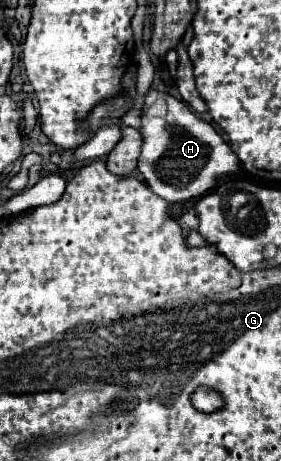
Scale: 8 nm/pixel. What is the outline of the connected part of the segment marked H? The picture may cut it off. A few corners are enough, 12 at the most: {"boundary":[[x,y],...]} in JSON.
{"boundary":[[149,90],[137,170],[163,200],[211,192],[239,158],[181,100]]}

